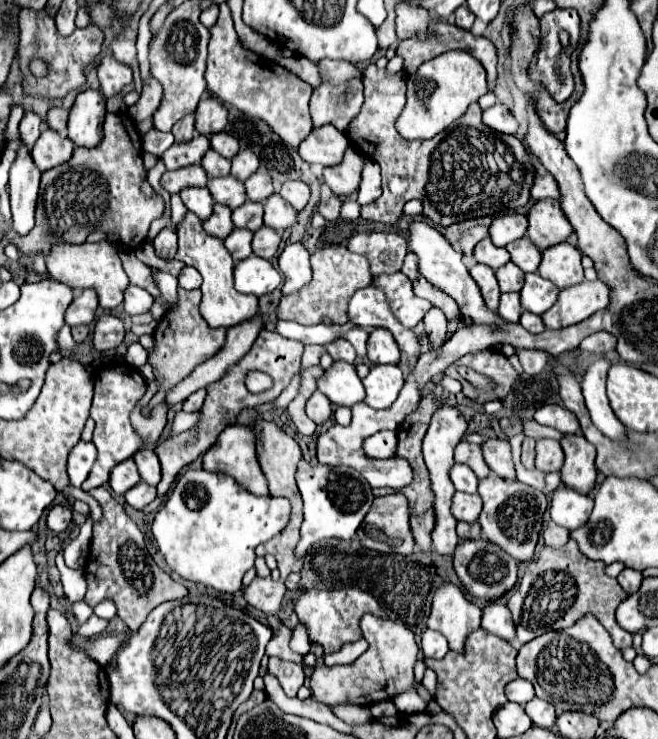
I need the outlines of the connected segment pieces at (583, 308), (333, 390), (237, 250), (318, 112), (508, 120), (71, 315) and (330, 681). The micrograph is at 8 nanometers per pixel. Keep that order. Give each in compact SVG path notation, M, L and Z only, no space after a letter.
M601 280L587 282L563 288L559 292L557 304L549 308L541 318L547 328L559 330L565 326L579 324L593 316L597 310L603 310L609 304L609 288Z
M341 360L333 362L331 368L323 372L323 376L317 380L317 388L337 406L353 406L365 396L355 366Z
M233 228L233 232L225 238L225 248L229 250L229 254L233 256L235 262L251 256L251 238L253 232L245 230L245 228Z
M359 78L347 80L345 84L323 82L313 90L309 110L313 126L321 128L325 124L345 130L347 124L357 116L363 104L363 82Z
M499 102L493 108L487 108L483 112L483 124L493 128L495 132L501 132L501 134L515 134L517 132L517 120L509 112L509 108Z
M93 288L89 290L81 290L75 300L71 302L71 306L65 312L65 322L69 326L77 326L77 324L91 324L95 318L95 310L99 306L97 300L97 292Z
M365 614L361 618L363 638L369 642L369 650L359 656L353 664L345 666L325 666L317 664L311 674L311 694L315 700L325 704L355 704L355 706L371 706L375 702L391 700L407 690L415 690L413 668L417 662L417 644L413 632L393 620L379 618L375 614Z

